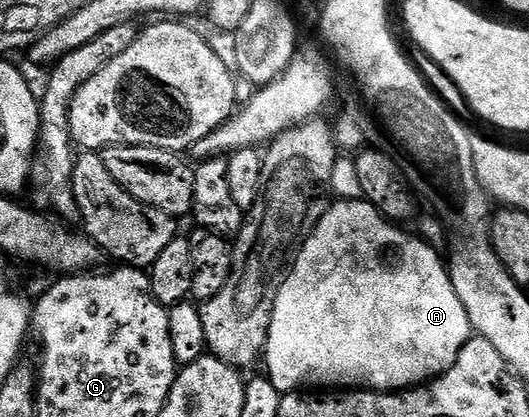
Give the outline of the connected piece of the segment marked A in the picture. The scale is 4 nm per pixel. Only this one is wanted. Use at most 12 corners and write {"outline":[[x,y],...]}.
{"outline":[[365,199],[313,224],[264,352],[280,393],[405,391],[472,328]]}

